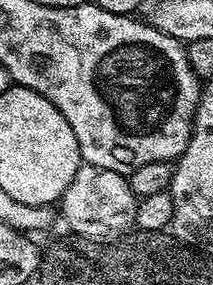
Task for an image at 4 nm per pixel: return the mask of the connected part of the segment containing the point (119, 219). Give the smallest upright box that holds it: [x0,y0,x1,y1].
[58,164,138,242]

